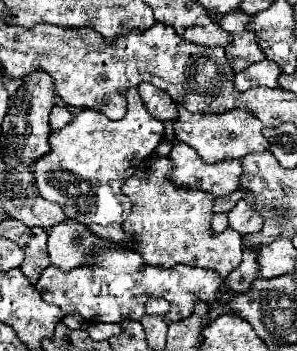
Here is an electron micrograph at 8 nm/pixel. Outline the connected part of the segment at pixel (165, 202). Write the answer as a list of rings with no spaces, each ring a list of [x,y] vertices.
[[[153,154],[125,180],[123,194],[127,194],[133,204],[131,214],[123,222],[123,232],[135,240],[129,248],[139,252],[151,266],[171,268],[173,264],[191,264],[215,270],[221,278],[227,278],[229,272],[241,264],[241,234],[229,228],[215,234],[211,230],[215,196],[205,190],[179,188],[169,176],[171,170],[173,160],[169,156]]]

